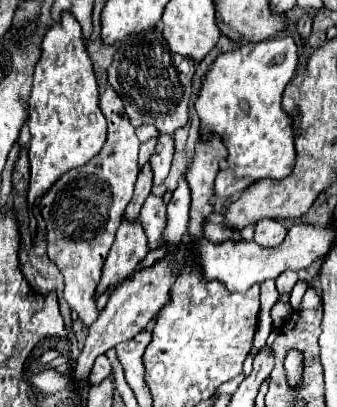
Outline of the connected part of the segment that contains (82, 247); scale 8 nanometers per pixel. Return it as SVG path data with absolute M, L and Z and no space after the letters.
M110 86L100 94L98 106L108 120L108 138L104 148L86 166L66 172L40 200L40 212L46 220L48 258L62 272L66 280L64 298L84 326L90 326L98 318L96 286L114 242L114 234L120 226L120 218L134 194L140 148L140 140L134 126L128 122L122 100Z

